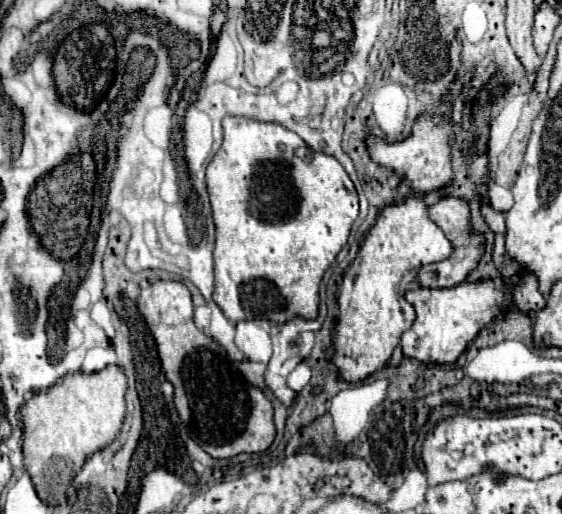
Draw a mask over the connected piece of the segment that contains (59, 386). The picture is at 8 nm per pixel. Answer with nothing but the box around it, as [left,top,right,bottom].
[22,365,126,497]

